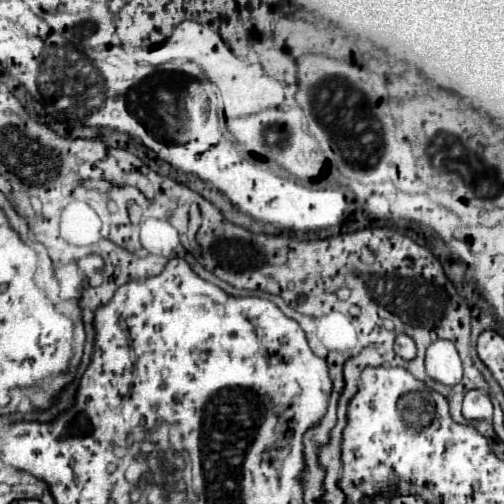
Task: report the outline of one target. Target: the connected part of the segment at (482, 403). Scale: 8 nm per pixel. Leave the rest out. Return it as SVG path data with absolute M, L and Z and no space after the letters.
M470 390L462 404L462 416L466 420L490 420L492 418L492 402L486 392Z

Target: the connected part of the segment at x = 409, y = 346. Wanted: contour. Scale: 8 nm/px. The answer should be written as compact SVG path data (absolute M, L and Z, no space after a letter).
M400 334L400 336L396 336L394 352L396 352L402 360L414 360L414 358L416 358L416 344L414 344L414 340L412 340L410 336Z

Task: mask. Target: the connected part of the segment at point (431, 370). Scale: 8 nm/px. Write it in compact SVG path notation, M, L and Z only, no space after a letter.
M438 340L426 350L426 374L446 386L456 386L462 380L462 362L452 342Z

